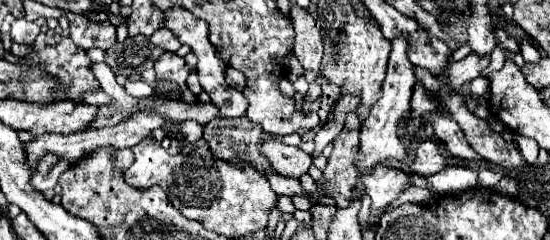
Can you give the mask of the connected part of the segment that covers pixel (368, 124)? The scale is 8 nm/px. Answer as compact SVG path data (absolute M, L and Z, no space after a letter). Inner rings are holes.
M399 34L397 38L391 40L391 44L393 44L393 50L391 50L389 64L387 64L387 76L381 86L381 98L373 104L369 118L363 122L363 128L361 128L361 154L359 154L357 166L363 172L371 172L373 166L383 164L387 160L407 158L407 152L399 140L397 128L411 112L411 96L413 96L413 86L417 78L415 78L415 66L409 62L409 48L411 48L409 36Z

